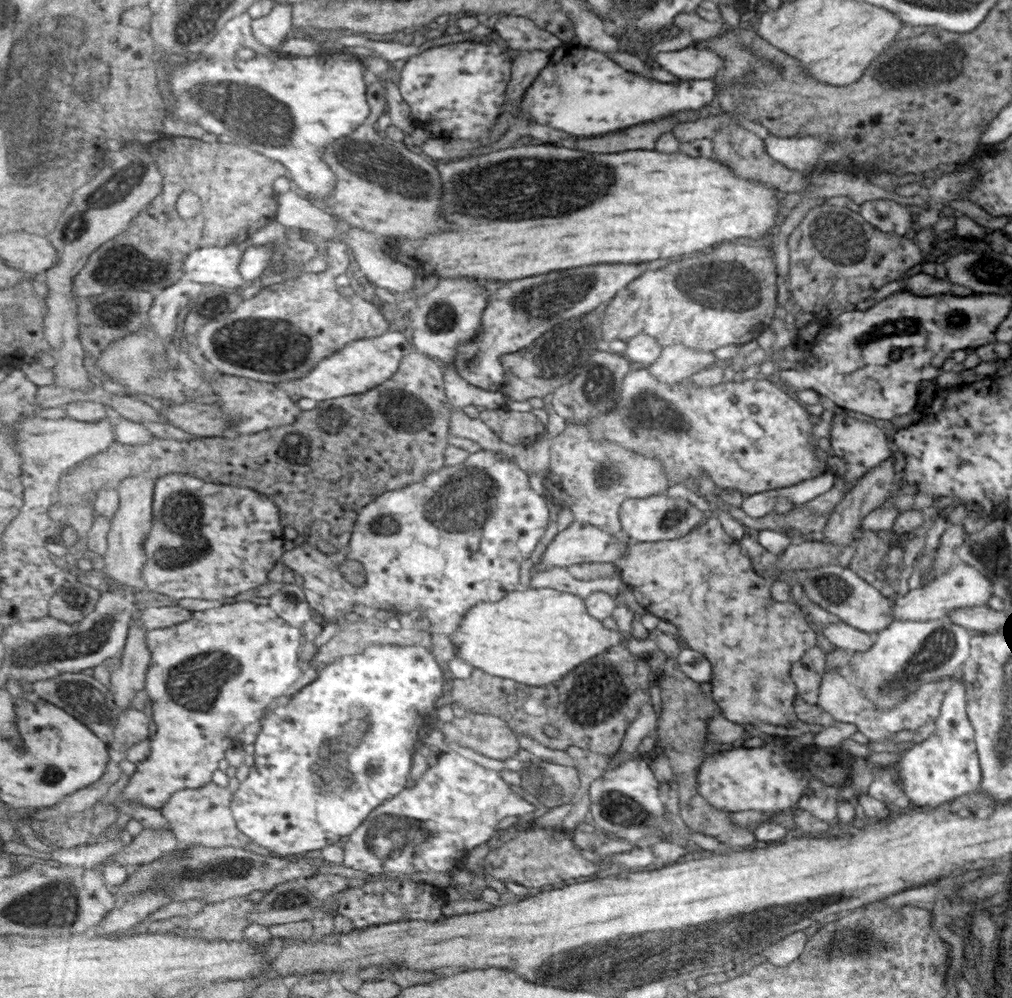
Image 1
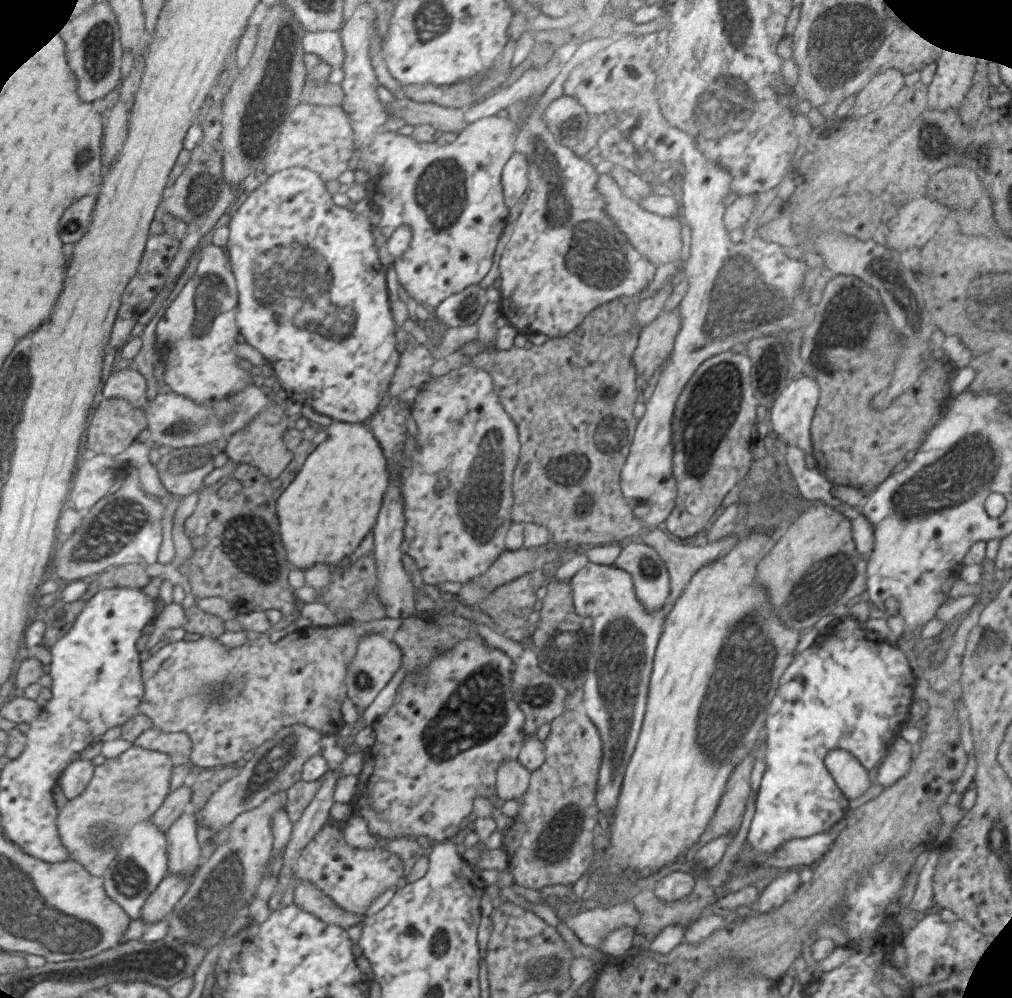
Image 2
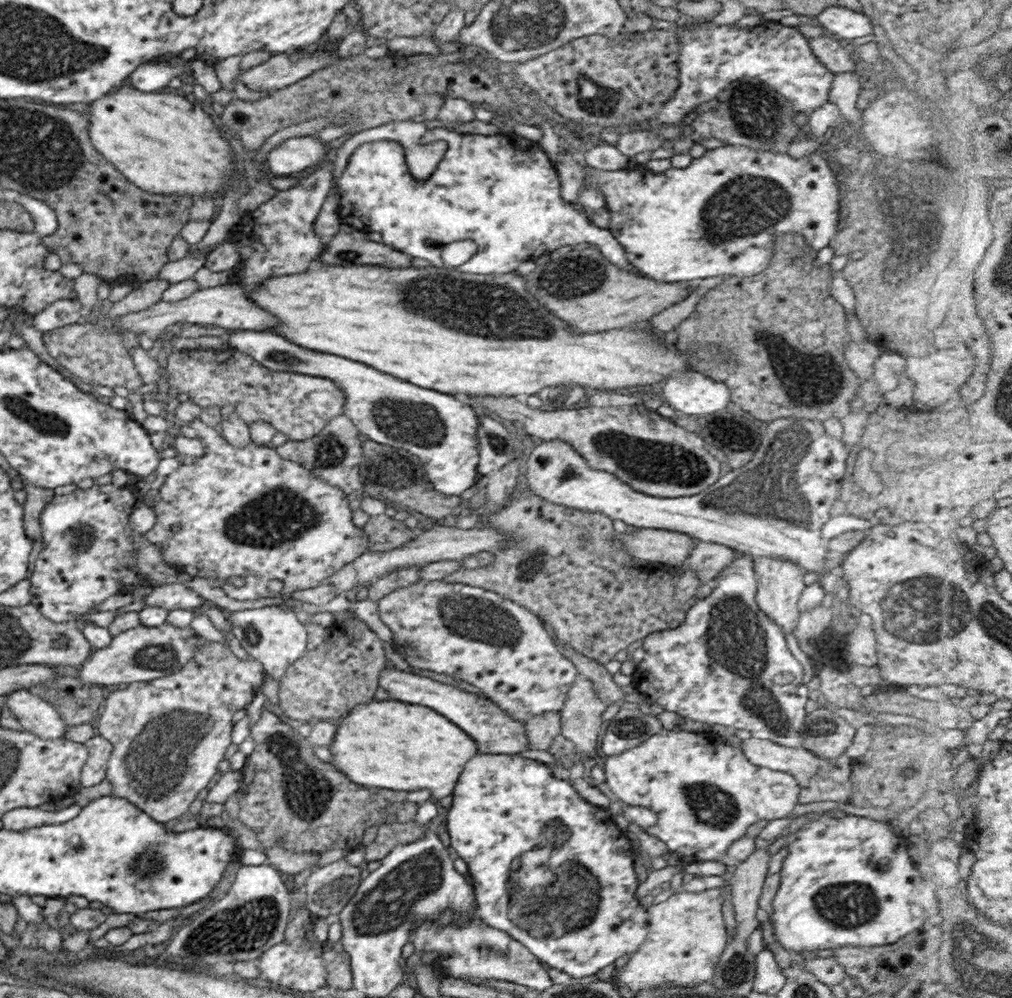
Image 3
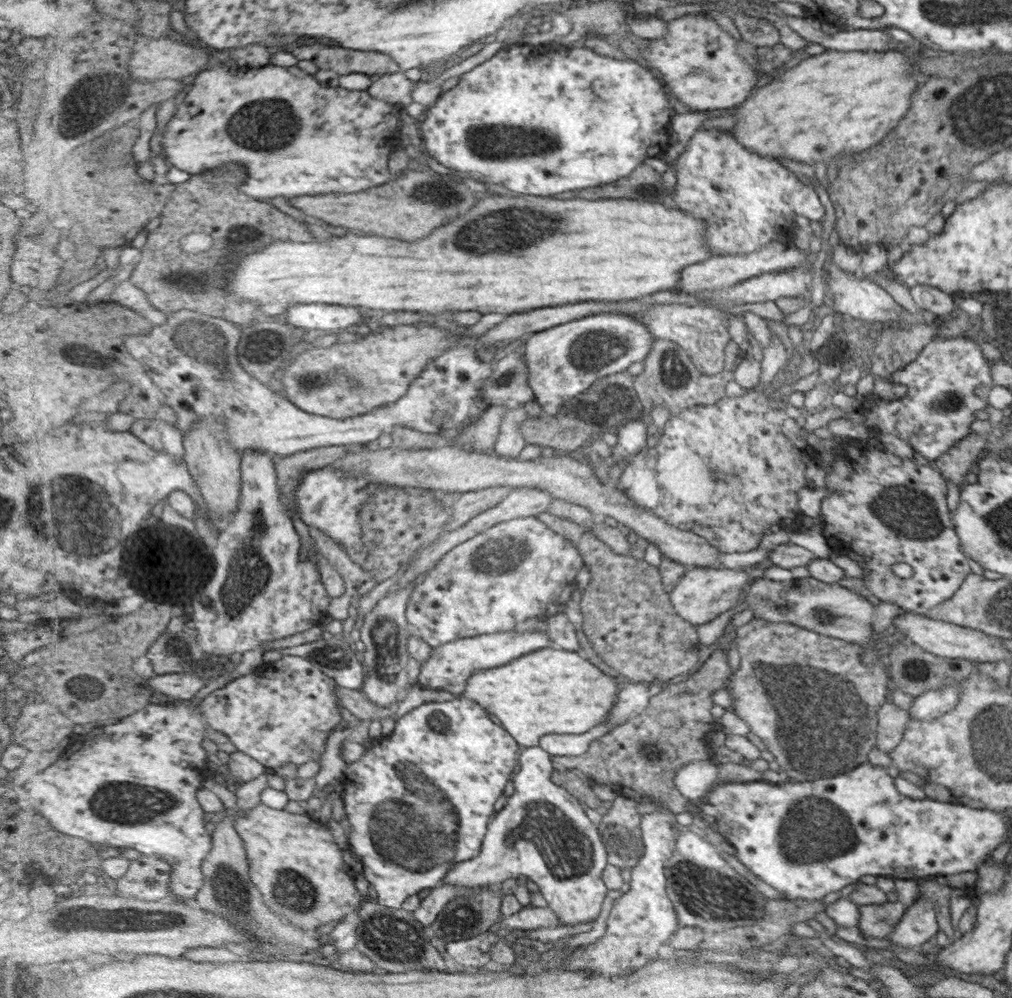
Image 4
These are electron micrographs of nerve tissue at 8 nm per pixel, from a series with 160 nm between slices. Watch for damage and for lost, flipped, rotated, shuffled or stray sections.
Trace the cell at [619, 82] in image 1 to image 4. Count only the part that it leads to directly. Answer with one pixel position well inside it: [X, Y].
[539, 120]

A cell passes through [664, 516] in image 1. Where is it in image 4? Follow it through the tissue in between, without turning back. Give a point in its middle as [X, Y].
[705, 593]

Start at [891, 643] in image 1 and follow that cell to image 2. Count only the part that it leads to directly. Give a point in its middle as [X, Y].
[140, 864]

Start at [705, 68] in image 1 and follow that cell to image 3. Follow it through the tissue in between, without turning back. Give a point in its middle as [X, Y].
[297, 153]

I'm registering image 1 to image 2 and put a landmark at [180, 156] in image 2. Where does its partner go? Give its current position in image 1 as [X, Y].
[284, 930]

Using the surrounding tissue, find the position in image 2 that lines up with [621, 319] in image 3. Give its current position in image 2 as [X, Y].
[812, 521]

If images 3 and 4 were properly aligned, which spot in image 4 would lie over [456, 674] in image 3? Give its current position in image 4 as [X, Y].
[504, 614]

